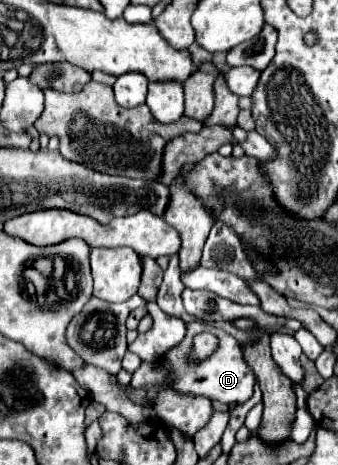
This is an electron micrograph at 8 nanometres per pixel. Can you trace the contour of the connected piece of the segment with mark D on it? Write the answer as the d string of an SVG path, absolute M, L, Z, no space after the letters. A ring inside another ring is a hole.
M197 321L187 323L187 337L175 349L171 349L165 355L163 361L173 371L173 385L177 387L177 391L185 391L185 393L191 393L191 395L205 395L207 399L217 399L217 401L227 403L227 405L229 403L245 403L253 395L255 375L253 375L251 367L245 363L237 339L233 335L221 331L221 329L205 327L205 325L197 323ZM203 331L211 331L219 339L219 345L201 363L199 361L189 361L189 353L193 349L193 337L203 333Z

